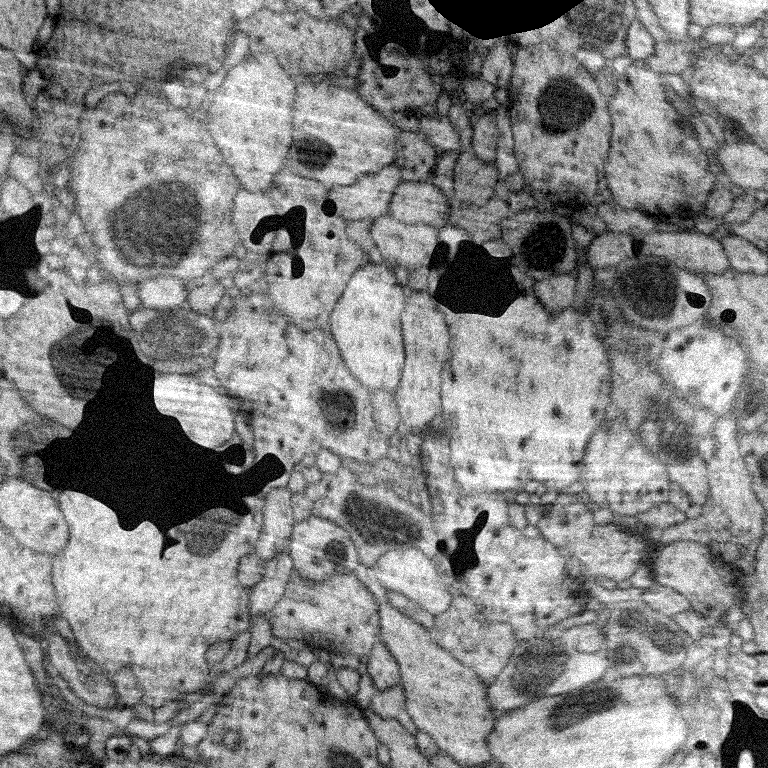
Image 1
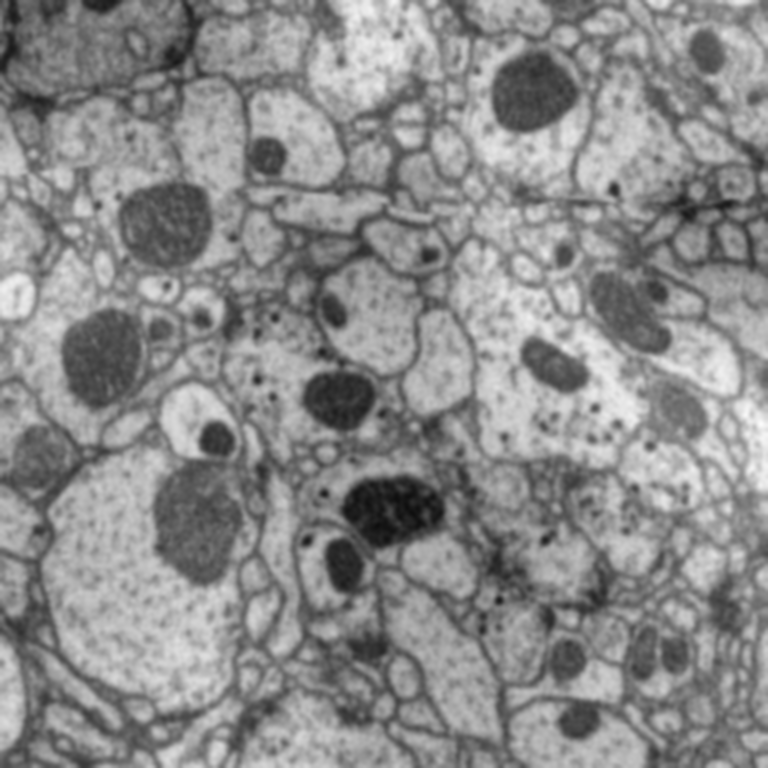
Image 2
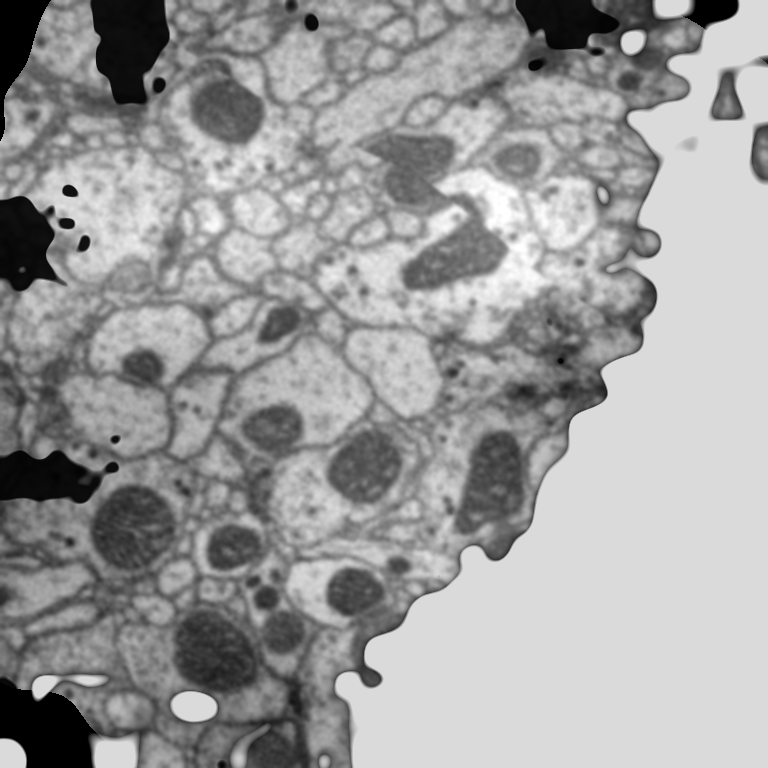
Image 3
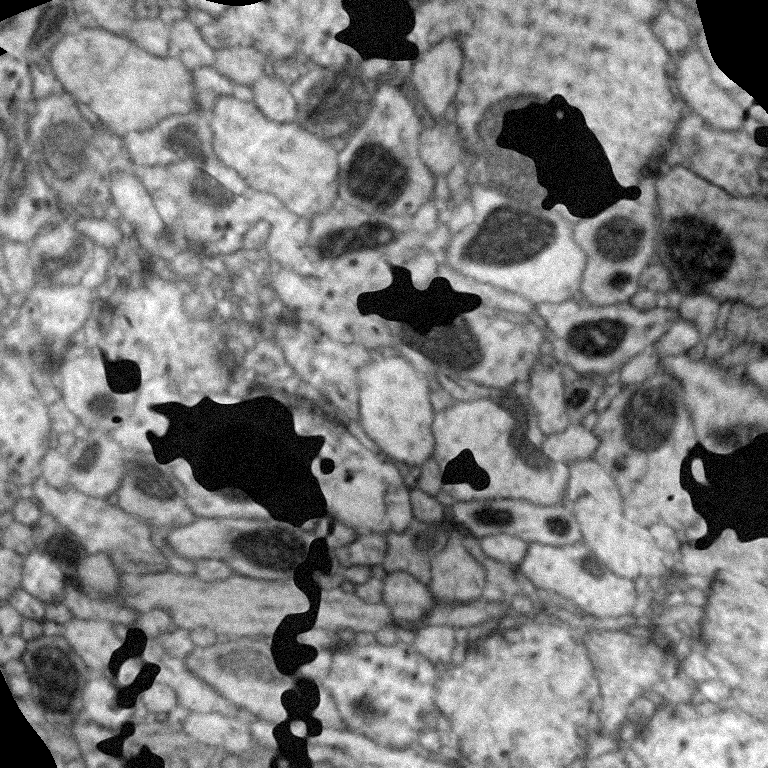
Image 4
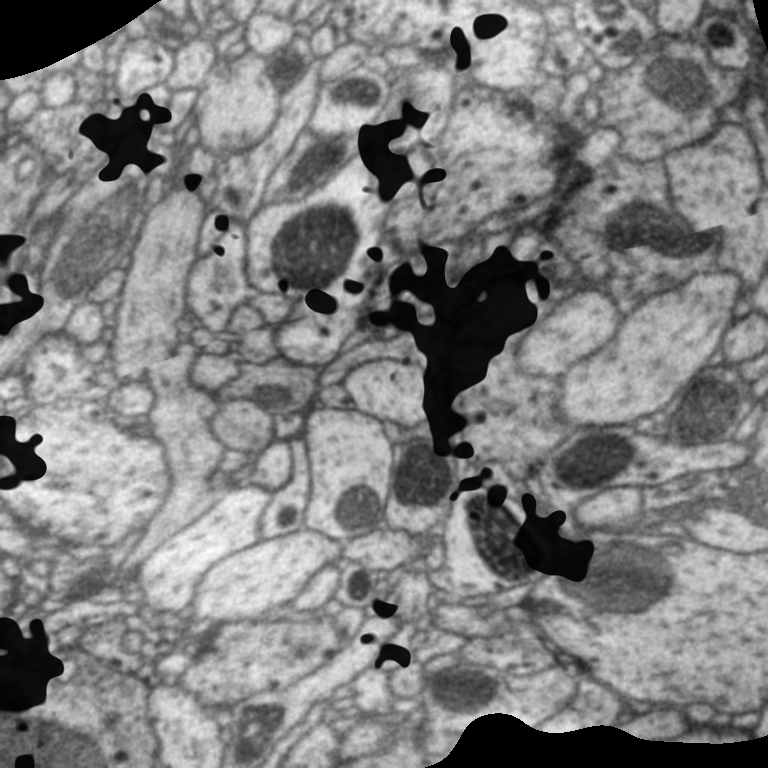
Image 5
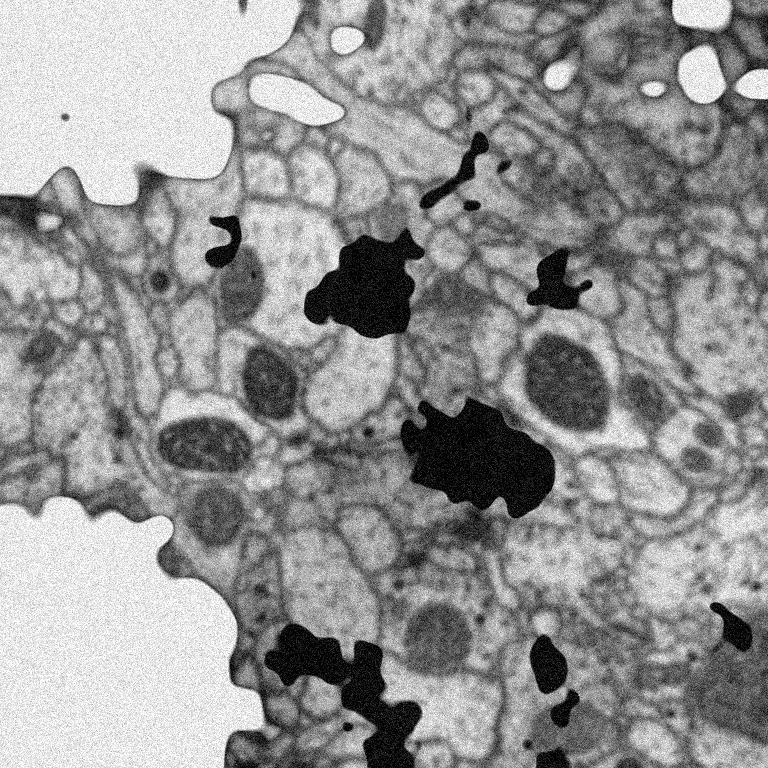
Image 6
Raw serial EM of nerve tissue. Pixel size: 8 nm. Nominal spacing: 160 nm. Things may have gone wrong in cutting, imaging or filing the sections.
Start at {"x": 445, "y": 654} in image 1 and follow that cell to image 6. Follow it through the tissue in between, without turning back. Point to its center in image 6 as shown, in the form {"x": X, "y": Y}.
{"x": 329, "y": 600}

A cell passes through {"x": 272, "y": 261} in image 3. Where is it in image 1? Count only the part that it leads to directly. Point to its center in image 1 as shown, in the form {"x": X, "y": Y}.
{"x": 476, "y": 182}

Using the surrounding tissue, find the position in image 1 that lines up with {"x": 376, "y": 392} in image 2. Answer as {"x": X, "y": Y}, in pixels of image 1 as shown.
{"x": 359, "y": 399}

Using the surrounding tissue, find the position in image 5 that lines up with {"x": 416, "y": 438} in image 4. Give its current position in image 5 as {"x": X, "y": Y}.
{"x": 359, "y": 389}

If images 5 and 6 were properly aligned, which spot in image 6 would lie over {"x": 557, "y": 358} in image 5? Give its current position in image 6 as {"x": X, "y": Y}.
{"x": 365, "y": 535}

